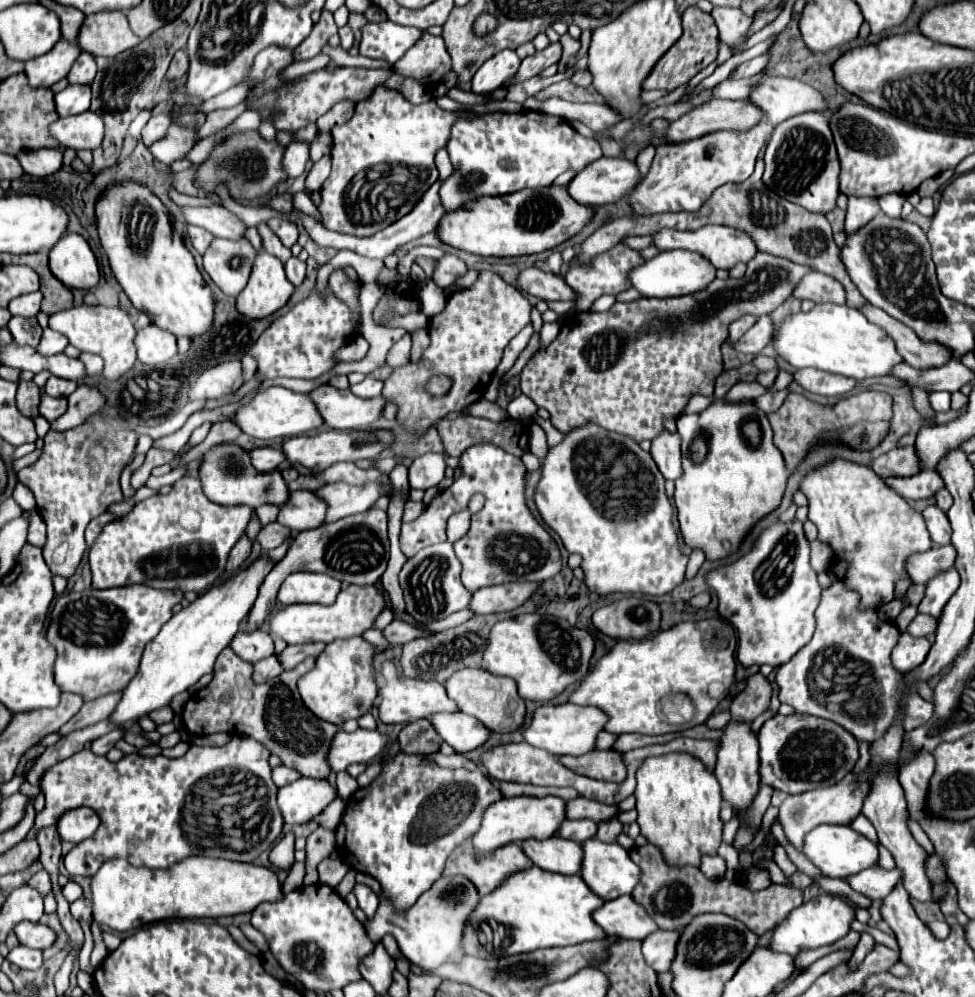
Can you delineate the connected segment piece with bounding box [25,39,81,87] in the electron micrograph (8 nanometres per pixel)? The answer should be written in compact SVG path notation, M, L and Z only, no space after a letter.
M61 39L49 53L25 61L25 75L31 87L51 87L59 79L63 79L77 55L81 53L79 45L69 45L69 41Z

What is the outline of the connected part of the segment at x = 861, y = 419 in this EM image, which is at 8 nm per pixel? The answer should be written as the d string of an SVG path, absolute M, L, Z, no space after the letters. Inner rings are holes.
M861 391L847 399L841 399L835 407L821 407L811 403L807 397L789 393L779 411L769 413L769 421L775 433L775 445L785 457L789 467L795 467L805 451L815 445L819 439L839 439L841 443L855 449L875 447L889 429L891 419L891 397L879 391Z

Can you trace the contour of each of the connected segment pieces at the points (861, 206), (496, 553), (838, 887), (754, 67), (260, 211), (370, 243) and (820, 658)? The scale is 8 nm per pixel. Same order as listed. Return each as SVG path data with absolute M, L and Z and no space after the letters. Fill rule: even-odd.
M849 197L847 219L845 219L845 233L851 235L865 227L877 213L881 211L879 201L873 197Z
M479 443L463 451L459 457L463 473L451 487L441 491L425 511L401 527L401 549L407 557L417 555L423 547L447 541L445 523L449 515L463 511L475 493L483 493L483 509L471 517L471 529L465 537L453 543L455 555L463 565L461 581L469 591L501 583L543 583L561 571L561 553L553 537L537 523L525 505L525 465L521 459L505 453L493 443Z
M813 877L813 881L823 889L823 891L827 891L827 893L831 893L831 895L843 895L843 897L847 897L847 899L851 899L851 901L855 901L855 903L859 903L861 907L869 907L869 899L867 897L863 897L863 895L859 895L859 893L855 893L843 879L829 879L829 877Z
M759 55L759 57L755 57L755 59L751 59L751 61L739 65L739 67L729 75L729 79L747 79L747 77L753 77L753 75L761 73L765 65L767 65L767 55Z
M219 185L215 193L217 193L217 197L221 199L222 205L237 215L237 217L239 217L239 219L241 219L247 227L256 227L262 222L267 223L267 219L269 219L269 217L277 215L277 211L273 211L273 209L268 207L260 208L258 206L250 204L245 205L233 201L228 195L228 189L225 189L223 185Z
M437 181L435 185L431 185L429 191L421 197L421 201L413 207L411 213L407 213L405 217L401 217L399 221L391 223L389 227L377 231L377 233L371 235L371 237L355 237L355 235L335 233L335 231L325 229L325 227L323 227L321 223L317 223L317 221L311 221L309 217L303 219L303 221L305 221L305 227L307 227L309 235L311 235L317 243L331 245L331 247L339 247L339 249L349 249L349 251L353 251L353 253L357 253L357 255L361 255L361 257L367 257L367 259L385 259L385 257L389 257L397 247L401 247L401 245L405 245L405 243L409 243L409 241L415 241L415 239L419 239L419 237L423 237L423 235L427 235L427 233L431 233L431 231L437 229L441 217L445 215L445 209L443 209L441 199L439 199L439 193L437 193L437 191L439 191L439 185L441 185L441 181Z
M843 581L823 591L815 619L817 629L809 645L777 669L779 701L791 705L797 713L835 721L857 739L869 743L893 721L893 713L897 713L893 693L901 675L893 669L889 655L901 631L895 623L879 619L877 607L861 611L861 597L843 585Z

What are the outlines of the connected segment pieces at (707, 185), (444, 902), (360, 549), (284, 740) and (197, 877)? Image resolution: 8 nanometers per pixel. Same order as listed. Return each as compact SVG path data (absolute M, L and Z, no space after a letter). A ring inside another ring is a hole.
M761 121L747 131L723 129L685 143L657 145L653 165L645 175L645 181L641 181L641 189L637 189L637 193L629 199L633 213L649 215L663 211L697 211L717 187L725 183L741 183L753 173L755 159L771 131L773 125Z
M357 872L356 881L369 885L379 897L379 909L371 919L368 919L364 912L358 907L354 910L355 916L363 922L369 937L373 943L381 941L383 935L391 933L397 939L397 945L401 953L417 967L425 971L433 971L445 961L449 961L457 951L461 951L461 939L465 935L465 927L469 923L469 915L473 909L479 905L479 893L477 887L465 877L465 875L451 875L451 877L439 877L431 889L427 889L417 903L405 911L405 913L395 913L393 907L381 897L380 883L367 875L366 873Z
M369 509L357 515L343 517L339 521L321 525L311 531L301 531L293 537L287 555L271 569L265 581L259 587L257 601L247 619L247 631L257 629L263 619L275 607L275 597L287 575L295 571L313 571L325 573L333 579L339 579L345 585L375 585L387 569L389 561L389 539L387 539L387 513L381 509Z
M229 647L221 651L215 661L213 681L191 695L183 709L185 727L191 733L211 735L211 733L229 733L229 735L247 735L265 745L271 755L277 755L283 765L299 771L305 777L327 779L331 775L331 765L327 753L337 725L331 725L317 715L313 715L301 701L297 681L303 673L309 673L315 667L315 659L305 659L291 671L281 673L275 681L255 683L253 665L237 657Z
M195 855L167 869L133 867L125 859L109 859L91 877L91 895L95 923L123 933L161 919L201 919L249 913L263 901L281 899L283 891L277 875L267 867Z

